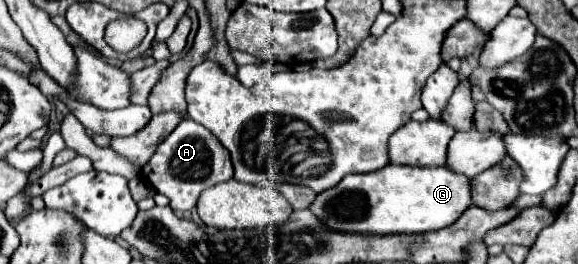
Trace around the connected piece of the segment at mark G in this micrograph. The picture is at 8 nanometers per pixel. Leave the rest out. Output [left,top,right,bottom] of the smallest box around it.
[311,164,471,234]

